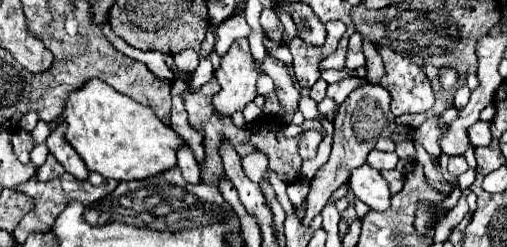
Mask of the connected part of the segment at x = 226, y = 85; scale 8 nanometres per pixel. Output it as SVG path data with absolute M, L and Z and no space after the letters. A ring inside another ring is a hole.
M237 39L227 55L221 59L219 71L215 77L221 85L221 91L213 97L213 107L219 115L231 117L237 111L243 111L259 93L255 87L257 67L249 51L247 39Z

